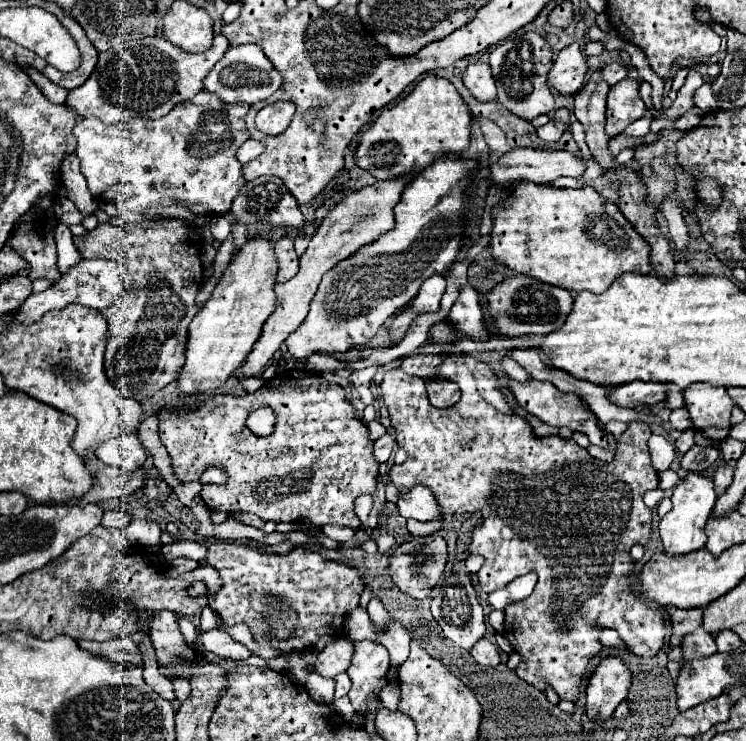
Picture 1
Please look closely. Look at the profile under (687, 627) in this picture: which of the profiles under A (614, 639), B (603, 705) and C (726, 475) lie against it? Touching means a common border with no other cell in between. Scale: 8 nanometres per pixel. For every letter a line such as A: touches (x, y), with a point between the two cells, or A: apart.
A: apart
B: apart
C: apart

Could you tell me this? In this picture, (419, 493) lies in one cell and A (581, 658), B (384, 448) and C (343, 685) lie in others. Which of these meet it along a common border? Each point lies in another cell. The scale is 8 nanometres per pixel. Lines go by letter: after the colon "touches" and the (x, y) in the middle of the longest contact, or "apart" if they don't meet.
A: touches (432, 493)
B: apart
C: apart

